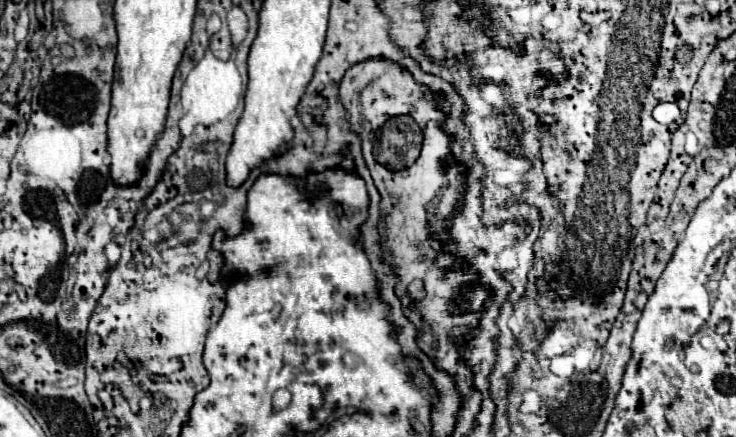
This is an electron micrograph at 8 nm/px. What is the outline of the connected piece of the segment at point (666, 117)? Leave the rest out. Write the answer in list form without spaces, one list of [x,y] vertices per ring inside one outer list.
[[[659,103],[653,109],[653,119],[659,123],[673,123],[675,119],[679,119],[679,107],[675,103]]]

